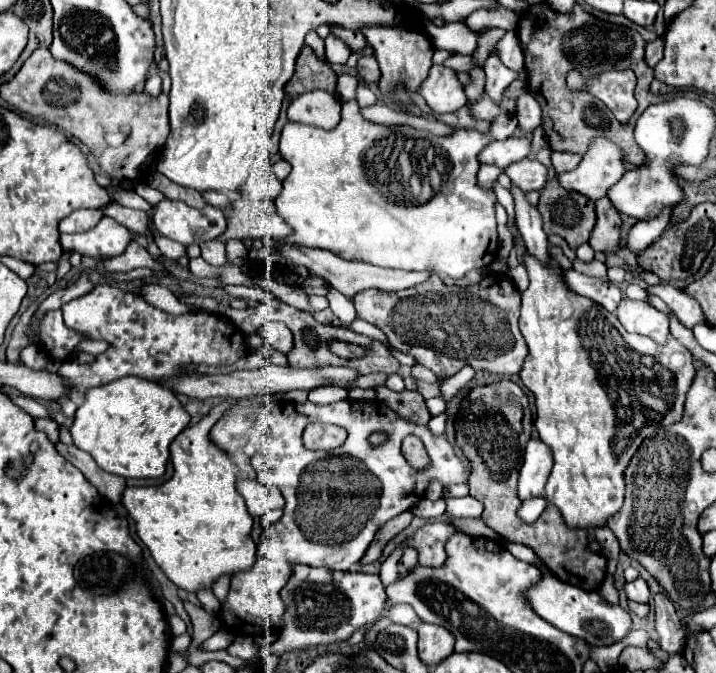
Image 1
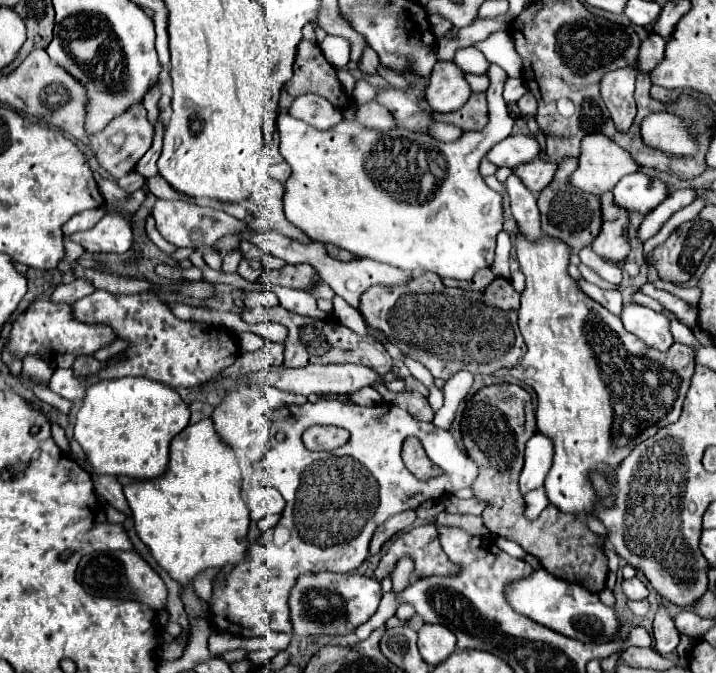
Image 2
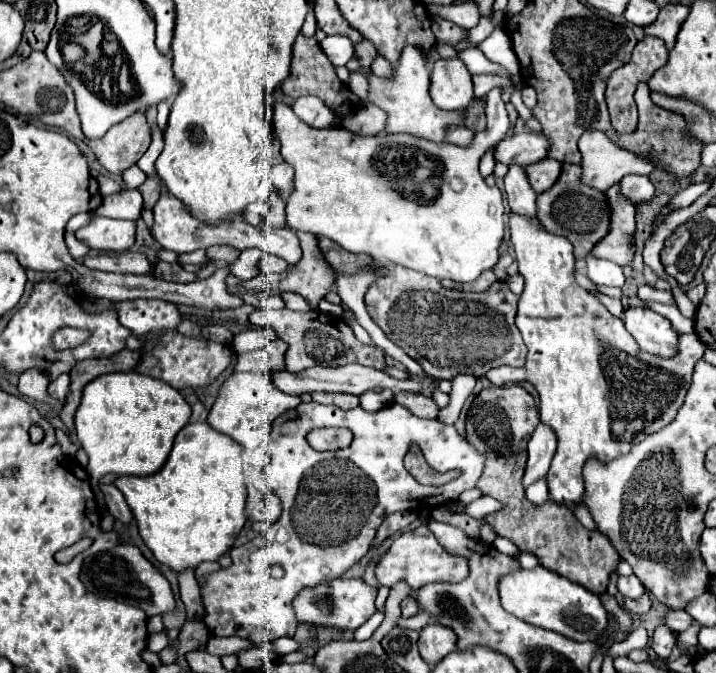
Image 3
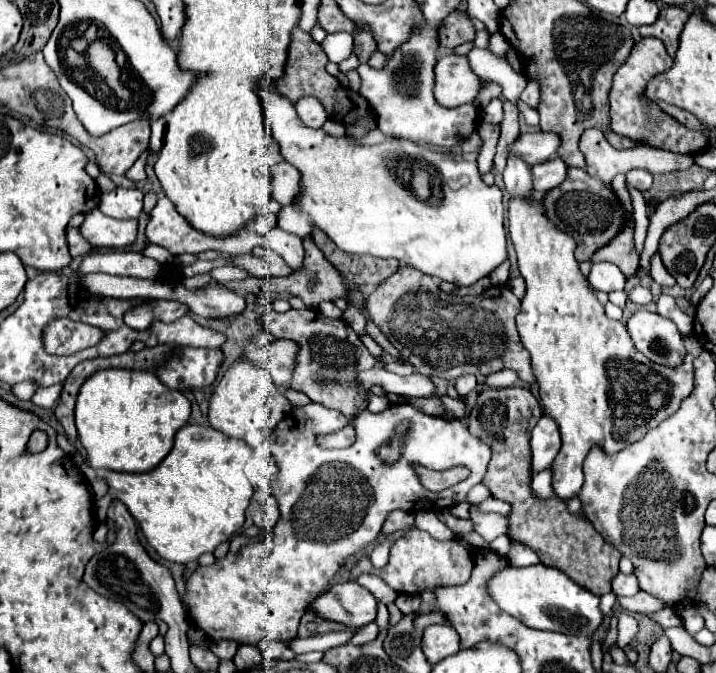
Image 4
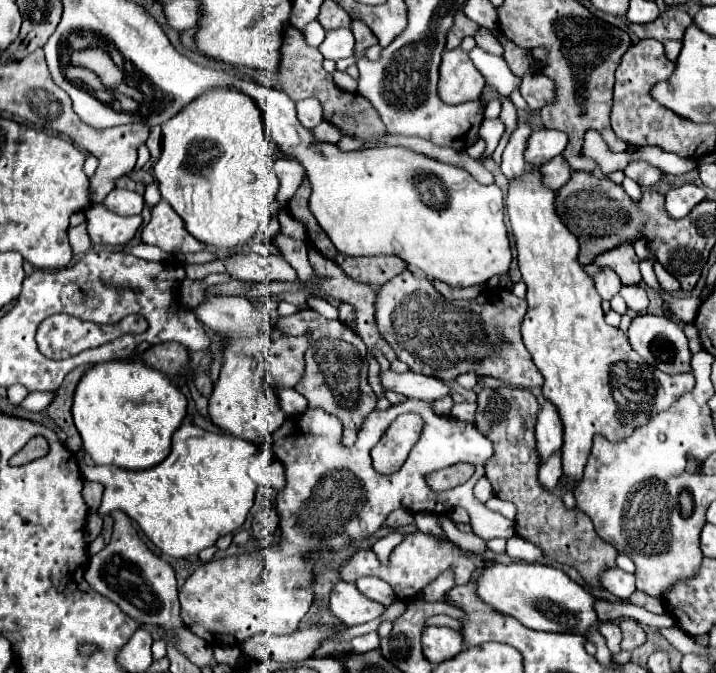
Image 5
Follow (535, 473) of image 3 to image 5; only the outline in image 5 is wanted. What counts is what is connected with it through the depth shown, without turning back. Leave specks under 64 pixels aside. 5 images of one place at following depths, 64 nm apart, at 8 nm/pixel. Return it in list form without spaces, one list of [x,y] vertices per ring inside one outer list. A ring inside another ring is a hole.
[[[546,402],[538,414],[534,436],[540,464],[544,464],[552,454],[556,454],[562,448],[562,422],[558,418],[556,408],[550,402]]]

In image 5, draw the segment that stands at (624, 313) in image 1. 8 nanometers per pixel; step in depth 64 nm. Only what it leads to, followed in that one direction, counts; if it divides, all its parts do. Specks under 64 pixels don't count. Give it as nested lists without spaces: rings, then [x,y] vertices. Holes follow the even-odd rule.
[[[638,314],[630,328],[628,328],[628,340],[630,346],[652,366],[656,366],[658,370],[666,372],[666,374],[680,374],[682,370],[690,370],[690,350],[688,350],[688,342],[686,336],[682,332],[682,326],[672,322],[666,316],[654,316],[654,314]]]

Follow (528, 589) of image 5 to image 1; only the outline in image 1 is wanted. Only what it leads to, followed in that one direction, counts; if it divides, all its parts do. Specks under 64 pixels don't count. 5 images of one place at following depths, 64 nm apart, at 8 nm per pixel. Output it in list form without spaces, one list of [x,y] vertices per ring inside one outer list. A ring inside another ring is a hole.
[[[544,574],[542,580],[538,584],[534,584],[534,588],[528,590],[528,596],[530,596],[530,604],[534,606],[534,612],[538,616],[546,618],[546,622],[554,624],[562,632],[582,638],[594,646],[602,646],[602,644],[610,646],[614,642],[620,642],[632,630],[632,616],[620,604],[610,604],[598,592],[582,590],[578,586],[558,580],[552,574]]]

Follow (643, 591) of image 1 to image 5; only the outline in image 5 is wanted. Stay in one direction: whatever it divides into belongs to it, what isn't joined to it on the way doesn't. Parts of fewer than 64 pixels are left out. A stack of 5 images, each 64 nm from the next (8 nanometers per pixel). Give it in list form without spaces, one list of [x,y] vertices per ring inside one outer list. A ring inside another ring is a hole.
[[[612,568],[612,570],[608,570],[606,574],[602,574],[602,586],[604,586],[610,594],[620,596],[620,598],[624,598],[624,600],[636,590],[634,574],[622,572],[620,568]]]

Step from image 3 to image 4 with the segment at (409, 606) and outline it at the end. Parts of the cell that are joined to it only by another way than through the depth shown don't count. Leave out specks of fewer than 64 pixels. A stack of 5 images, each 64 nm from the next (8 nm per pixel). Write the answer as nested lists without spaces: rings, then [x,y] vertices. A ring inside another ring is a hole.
[[[419,594],[399,595],[396,605],[402,614],[407,615],[417,611],[420,608],[421,598]]]

